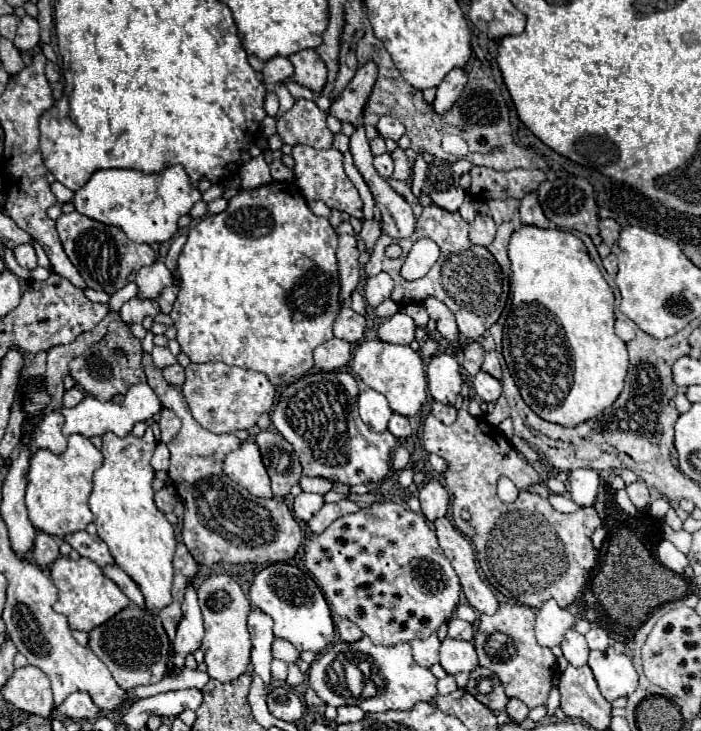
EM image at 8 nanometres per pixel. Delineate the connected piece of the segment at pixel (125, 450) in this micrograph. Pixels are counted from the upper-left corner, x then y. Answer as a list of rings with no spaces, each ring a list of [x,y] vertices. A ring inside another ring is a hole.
[[[151,427],[143,437],[117,437],[113,433],[105,433],[101,447],[105,461],[103,467],[95,471],[95,487],[89,497],[89,509],[95,515],[93,523],[97,527],[97,535],[107,543],[115,565],[121,567],[137,583],[145,597],[145,607],[151,611],[161,611],[173,601],[171,563],[177,541],[171,523],[153,503],[151,481],[155,471],[149,465],[153,451],[155,437]]]

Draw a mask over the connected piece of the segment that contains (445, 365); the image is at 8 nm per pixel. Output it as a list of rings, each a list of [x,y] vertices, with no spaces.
[[[445,353],[433,355],[427,363],[427,381],[433,399],[445,405],[453,405],[463,383],[459,373],[459,363]]]

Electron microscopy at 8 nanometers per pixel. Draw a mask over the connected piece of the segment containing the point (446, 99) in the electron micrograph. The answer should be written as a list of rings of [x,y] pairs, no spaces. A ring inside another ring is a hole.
[[[453,69],[437,87],[437,97],[433,101],[433,109],[437,111],[437,115],[443,115],[445,111],[449,111],[449,107],[453,107],[453,103],[457,103],[457,99],[461,97],[461,91],[465,89],[467,83],[467,75],[463,69]]]

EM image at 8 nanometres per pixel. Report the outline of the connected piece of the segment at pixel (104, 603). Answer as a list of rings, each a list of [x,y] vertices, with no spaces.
[[[59,557],[51,565],[51,579],[53,585],[59,589],[59,599],[53,605],[57,613],[63,613],[69,619],[69,627],[77,631],[93,631],[101,623],[109,621],[117,611],[123,611],[129,605],[129,599],[123,595],[123,591],[107,577],[103,577],[101,567],[93,563],[91,559],[69,559],[69,557]]]

